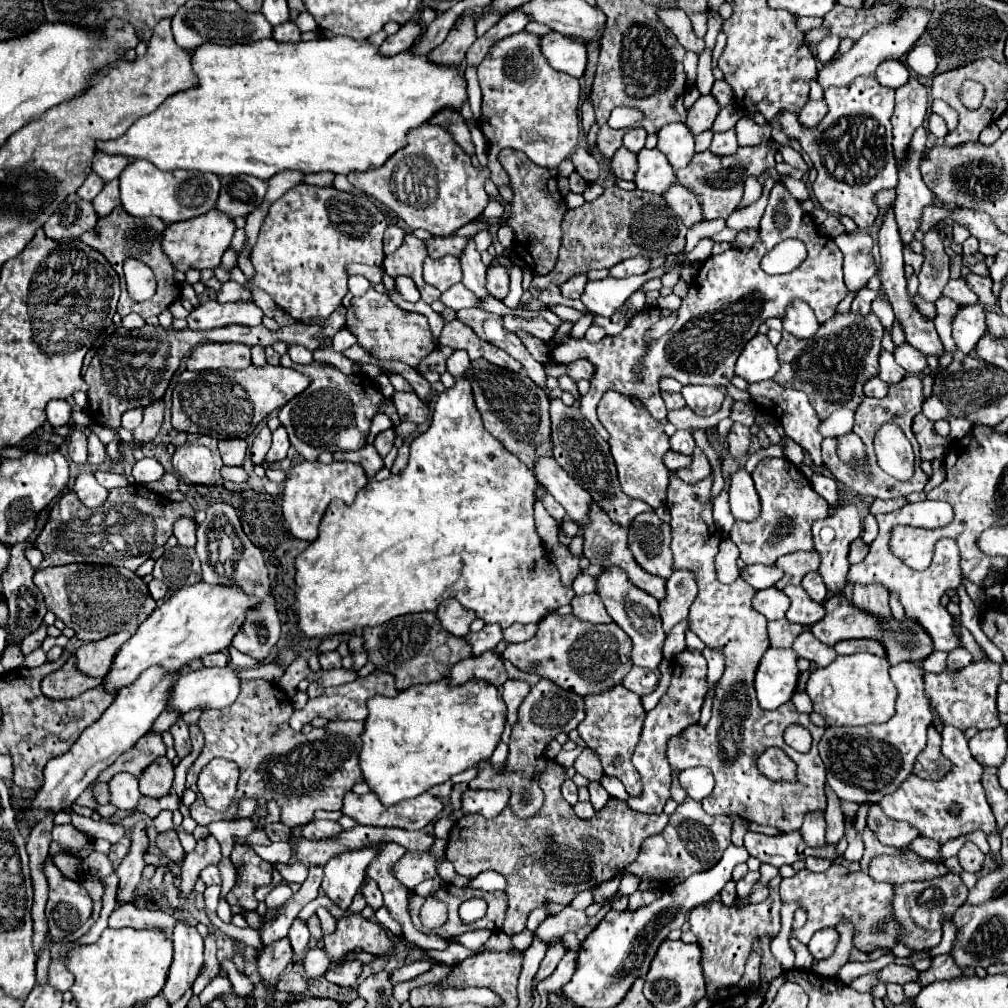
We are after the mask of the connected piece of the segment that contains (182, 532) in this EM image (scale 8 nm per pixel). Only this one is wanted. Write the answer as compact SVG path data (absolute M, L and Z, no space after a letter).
M189 517L177 519L175 529L173 529L173 535L177 537L179 545L185 545L189 549L195 547L195 521L189 519Z

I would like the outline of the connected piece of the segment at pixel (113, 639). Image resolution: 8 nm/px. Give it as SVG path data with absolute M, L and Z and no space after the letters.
M121 631L115 633L111 637L93 641L93 643L85 643L75 651L75 669L81 669L81 673L87 673L87 677L105 677L105 673L109 671L109 665L113 661L115 651L131 637L131 633Z

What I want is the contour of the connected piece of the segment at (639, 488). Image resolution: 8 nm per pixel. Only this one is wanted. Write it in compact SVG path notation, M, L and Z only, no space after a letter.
M615 391L603 395L597 407L597 415L611 435L609 437L611 455L617 465L619 485L623 493L645 501L653 509L661 507L665 503L665 493L669 485L669 469L665 467L663 457L671 449L669 435L663 431L663 423L655 421L655 417L647 413L647 409L637 409L629 397Z

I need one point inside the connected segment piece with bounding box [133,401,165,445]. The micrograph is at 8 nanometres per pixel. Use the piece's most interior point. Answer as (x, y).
(153, 419)

